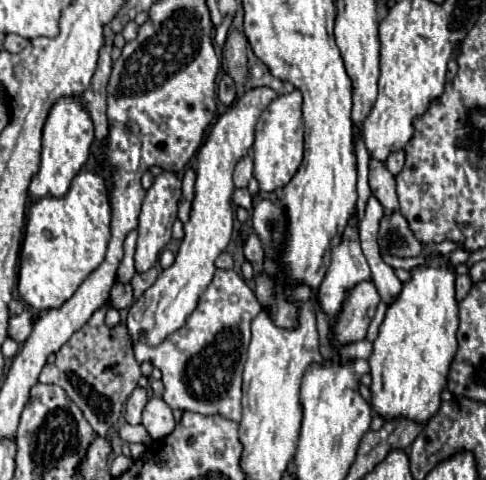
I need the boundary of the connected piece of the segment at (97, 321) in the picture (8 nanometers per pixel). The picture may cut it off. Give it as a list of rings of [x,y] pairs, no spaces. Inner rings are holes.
[[[109,301],[99,307],[91,315],[91,319],[79,331],[75,331],[71,339],[57,351],[55,363],[47,363],[43,367],[39,377],[41,383],[57,383],[59,387],[63,387],[99,437],[107,437],[109,431],[117,427],[123,401],[131,395],[141,377],[139,363],[133,357],[133,345],[127,335],[127,327],[105,325],[105,313],[109,307]]]

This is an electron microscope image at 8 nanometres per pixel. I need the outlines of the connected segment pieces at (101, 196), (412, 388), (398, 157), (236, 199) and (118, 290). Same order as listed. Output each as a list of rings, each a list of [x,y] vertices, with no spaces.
[[[79,171],[65,197],[45,197],[29,207],[25,239],[19,255],[19,297],[29,307],[43,311],[61,307],[79,285],[103,263],[111,237],[111,207],[103,177]]]
[[[427,255],[425,265],[415,267],[409,271],[411,277],[403,283],[401,293],[389,303],[385,319],[379,327],[379,335],[373,341],[373,353],[367,359],[371,365],[371,407],[375,413],[383,415],[385,419],[393,419],[395,415],[411,417],[419,423],[425,423],[441,405],[441,391],[447,385],[449,365],[457,351],[457,327],[459,327],[459,311],[455,299],[455,269],[445,255]]]
[[[401,149],[401,151],[393,151],[393,153],[387,157],[389,171],[391,171],[393,175],[399,175],[399,171],[403,169],[403,161],[405,161],[405,153],[403,153],[403,149]]]
[[[243,187],[243,189],[235,189],[235,193],[233,193],[233,203],[245,207],[249,213],[253,211],[253,205],[251,205],[251,193],[249,193],[247,187]]]
[[[115,285],[111,289],[111,301],[113,301],[113,307],[117,309],[125,309],[133,303],[133,289],[131,285]]]

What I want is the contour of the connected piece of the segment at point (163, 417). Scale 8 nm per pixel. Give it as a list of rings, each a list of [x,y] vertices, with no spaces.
[[[151,397],[147,401],[141,423],[145,425],[153,439],[163,439],[163,435],[169,435],[175,429],[173,411],[161,397]]]

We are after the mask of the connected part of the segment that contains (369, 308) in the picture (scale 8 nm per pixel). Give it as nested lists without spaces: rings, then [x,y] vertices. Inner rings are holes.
[[[373,279],[355,285],[347,297],[343,315],[339,317],[339,327],[335,327],[335,335],[339,335],[339,343],[355,343],[365,339],[367,327],[379,303],[381,297]]]

